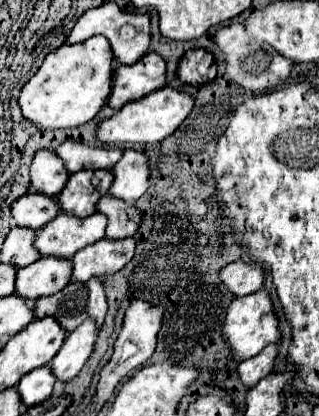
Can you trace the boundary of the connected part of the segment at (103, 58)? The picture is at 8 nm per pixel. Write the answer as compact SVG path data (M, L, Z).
M93 36L79 44L63 44L49 52L35 76L21 88L19 106L23 116L45 130L75 128L89 122L111 92L113 56L105 36Z

